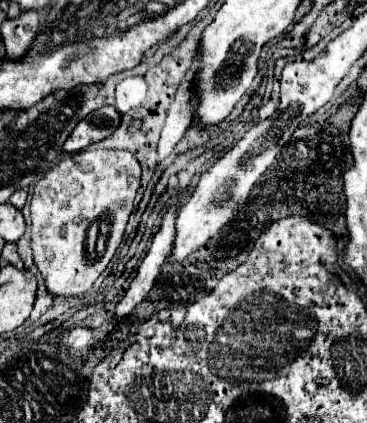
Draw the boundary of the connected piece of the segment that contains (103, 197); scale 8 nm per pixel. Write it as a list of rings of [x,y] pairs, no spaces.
[[[85,149],[59,161],[35,183],[31,197],[33,259],[53,295],[83,295],[113,259],[133,199],[141,165],[129,151]]]

